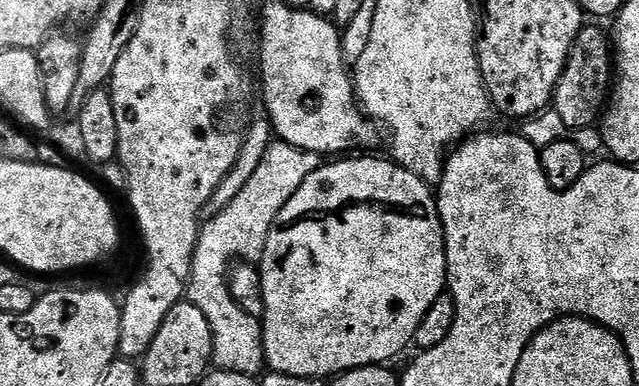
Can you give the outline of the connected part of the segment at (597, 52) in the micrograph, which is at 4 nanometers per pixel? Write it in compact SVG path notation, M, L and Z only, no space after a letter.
M585 24L584 30L576 36L568 56L566 67L556 84L556 94L552 97L554 112L562 115L565 130L588 129L601 120L610 100L610 90L614 84L614 49L610 37L599 29L599 24Z

